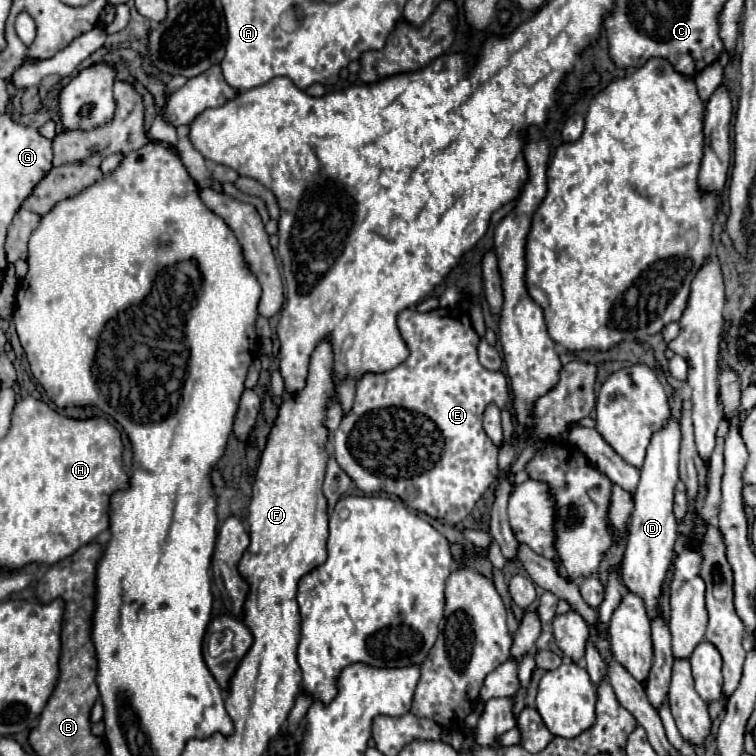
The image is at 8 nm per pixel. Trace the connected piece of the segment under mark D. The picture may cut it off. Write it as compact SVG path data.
M670 420L660 432L652 436L652 442L646 452L646 460L640 472L640 484L634 494L634 510L628 528L628 542L624 558L620 564L622 580L632 594L638 594L644 600L648 618L654 620L660 616L660 592L668 568L674 560L674 542L678 536L678 524L672 514L674 488L678 484L678 452L680 452L680 424Z

